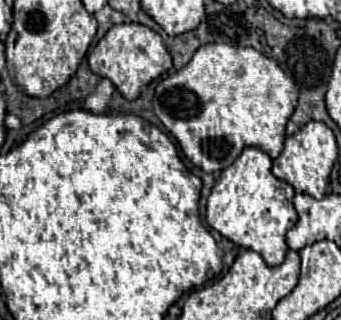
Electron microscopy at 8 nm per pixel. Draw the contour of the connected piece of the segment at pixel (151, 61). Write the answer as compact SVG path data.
M129 22L113 26L97 42L97 46L89 52L89 68L99 76L109 78L115 84L115 88L123 94L123 98L135 100L143 86L147 86L151 80L159 78L163 72L171 68L171 56L165 50L163 40L157 32L143 24Z

